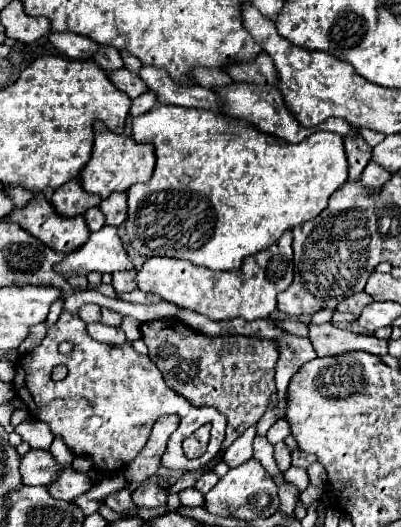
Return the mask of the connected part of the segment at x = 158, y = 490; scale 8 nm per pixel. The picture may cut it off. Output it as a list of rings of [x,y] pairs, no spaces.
[[[144,483],[132,491],[134,505],[142,505],[142,507],[162,507],[166,503],[166,497],[168,497],[166,491],[156,483]]]

